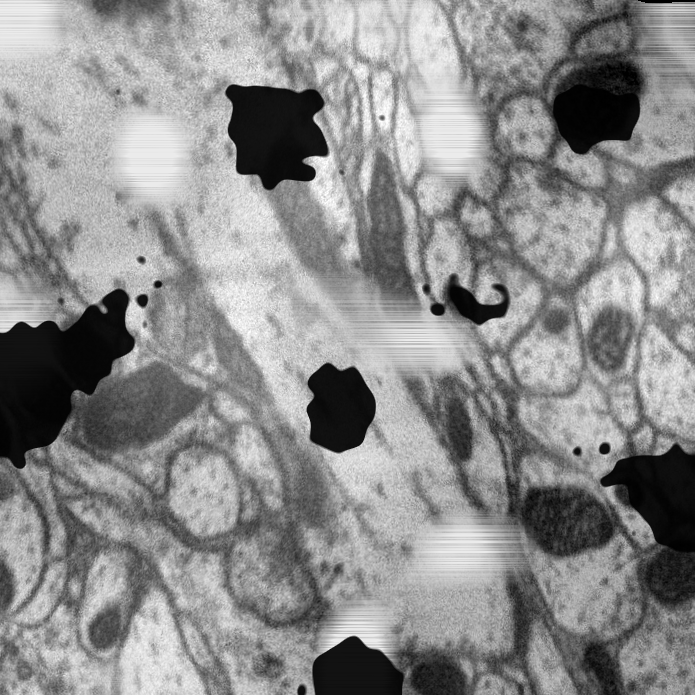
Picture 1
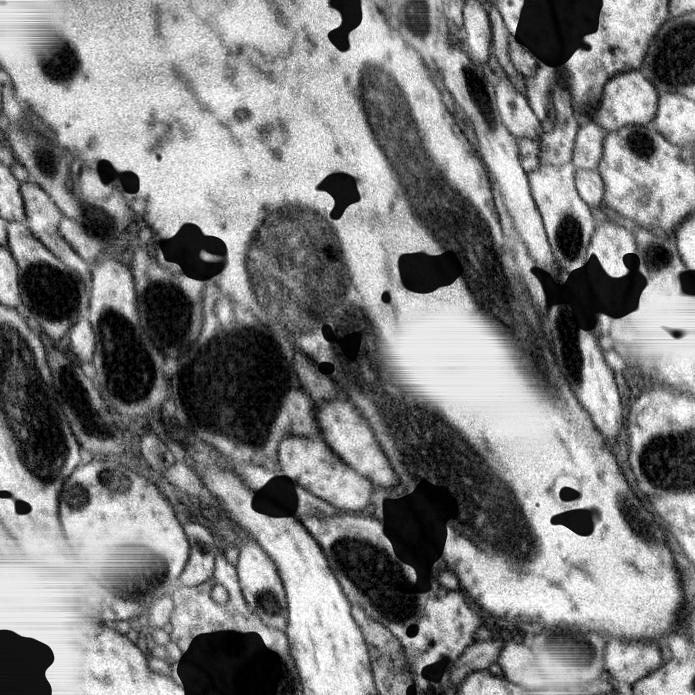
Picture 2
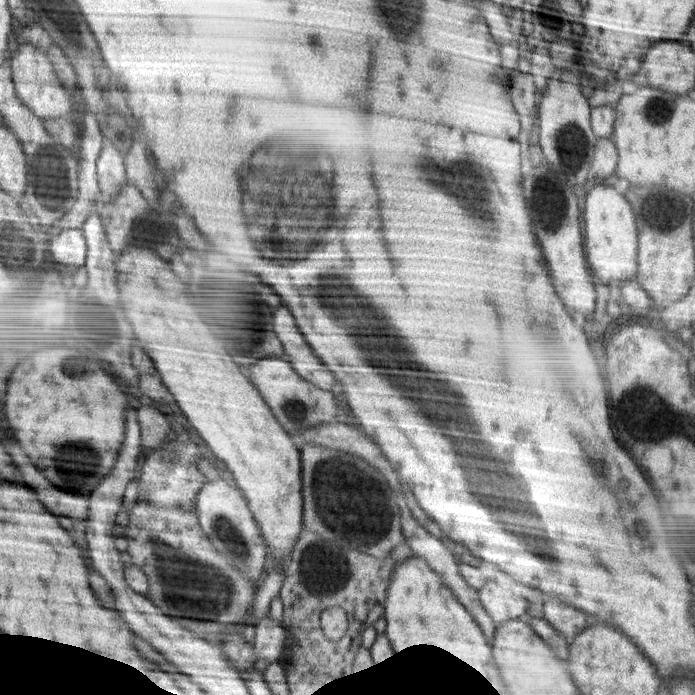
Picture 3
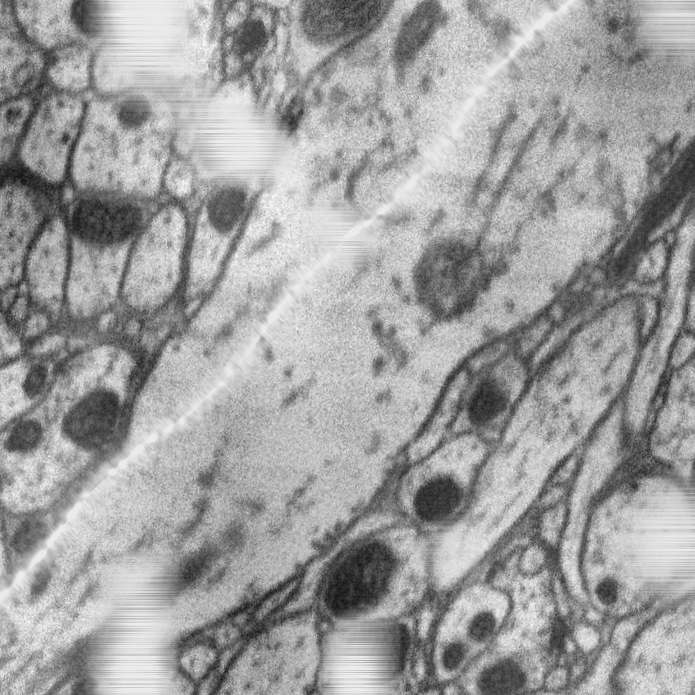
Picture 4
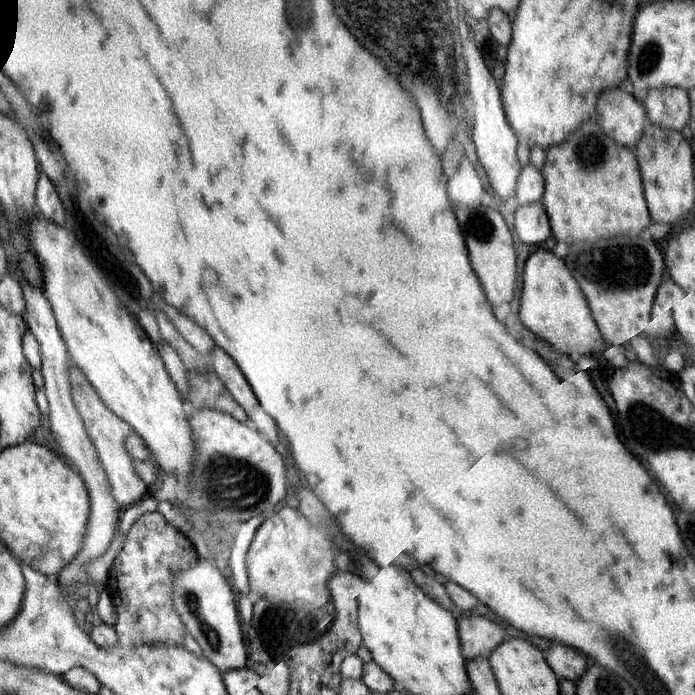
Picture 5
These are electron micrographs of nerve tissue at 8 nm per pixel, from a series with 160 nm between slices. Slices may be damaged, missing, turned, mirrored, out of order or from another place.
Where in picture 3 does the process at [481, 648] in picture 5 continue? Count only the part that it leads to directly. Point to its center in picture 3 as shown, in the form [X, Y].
[499, 603]

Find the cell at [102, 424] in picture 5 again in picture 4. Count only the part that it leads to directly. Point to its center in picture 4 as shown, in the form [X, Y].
[551, 522]

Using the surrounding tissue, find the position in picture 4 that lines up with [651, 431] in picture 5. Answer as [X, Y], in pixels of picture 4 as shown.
[88, 422]

